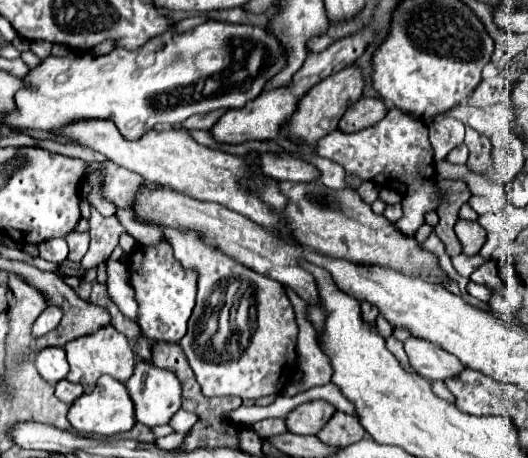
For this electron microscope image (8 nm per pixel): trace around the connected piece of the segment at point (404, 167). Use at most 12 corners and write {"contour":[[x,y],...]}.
{"contour":[[392,108],[356,134],[318,142],[338,162],[400,192],[394,226],[416,234],[438,192],[428,126]]}

